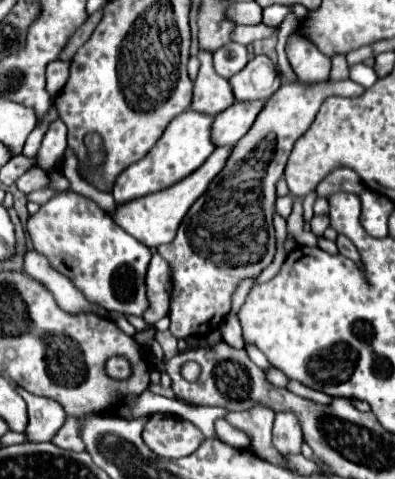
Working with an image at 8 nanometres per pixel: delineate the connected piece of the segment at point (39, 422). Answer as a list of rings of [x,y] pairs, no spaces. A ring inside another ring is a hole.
[[[22,390],[18,394],[24,398],[24,402],[28,406],[28,418],[30,418],[28,428],[26,428],[28,440],[30,442],[52,440],[52,436],[58,432],[58,428],[62,426],[62,422],[66,418],[64,408],[50,398],[40,398],[26,390]]]

